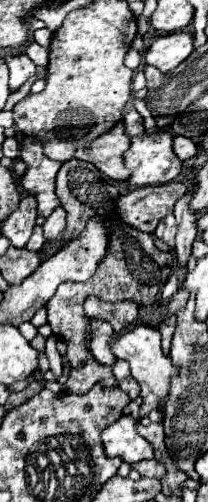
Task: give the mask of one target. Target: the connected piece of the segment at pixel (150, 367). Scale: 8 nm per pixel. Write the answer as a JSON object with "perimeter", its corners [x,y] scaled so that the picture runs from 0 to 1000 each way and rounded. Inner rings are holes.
{"perimeter":[[[654,645],[644,657],[615,657],[596,665],[577,665],[558,673],[558,681],[538,685],[538,701],[558,713],[587,713],[625,725],[625,741],[635,741],[635,753],[673,765],[683,781],[683,809],[673,809],[673,833],[712,829],[740,813],[779,813],[798,801],[808,801],[808,789],[817,789],[817,761],[827,761],[827,749],[837,741],[856,737],[808,709],[779,705],[779,693],[769,693],[769,665],[750,653],[721,653],[721,649],[692,649],[692,645]]]}

